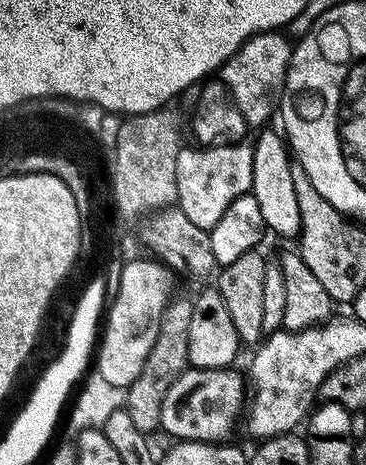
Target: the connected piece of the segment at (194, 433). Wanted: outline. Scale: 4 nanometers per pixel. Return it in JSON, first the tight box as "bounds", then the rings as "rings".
{"bounds":[161,368,247,443],"rings":[[[236,368],[185,370],[171,383],[163,399],[161,429],[167,431],[173,425],[174,438],[187,441],[212,441],[221,443],[233,428],[238,428],[243,406],[247,401],[247,381],[236,373]]]}

